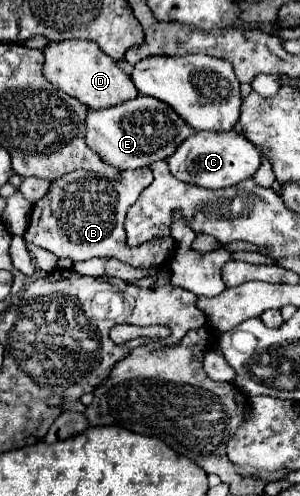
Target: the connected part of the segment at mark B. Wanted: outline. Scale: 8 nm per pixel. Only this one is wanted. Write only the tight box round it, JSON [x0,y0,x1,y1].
[24,167,176,267]

